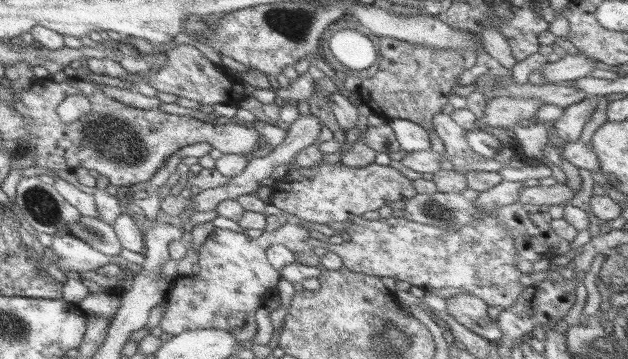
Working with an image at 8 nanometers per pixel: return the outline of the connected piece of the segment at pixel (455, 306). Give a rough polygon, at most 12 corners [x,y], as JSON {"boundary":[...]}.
{"boundary":[[447,298],[445,315],[491,343],[502,333],[485,299]]}

